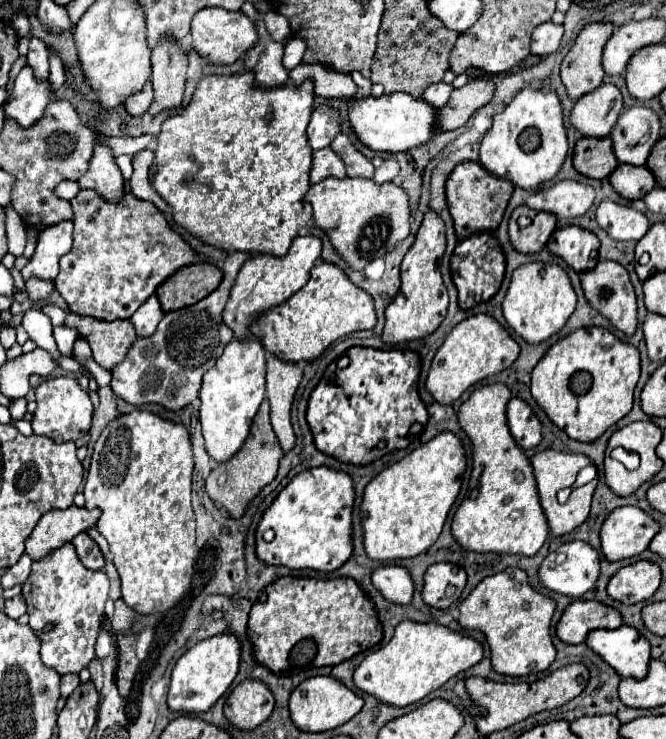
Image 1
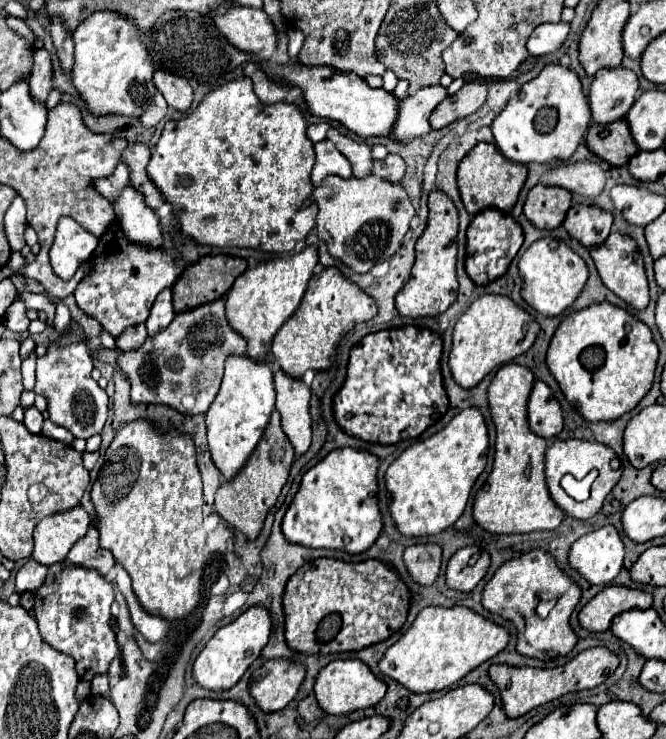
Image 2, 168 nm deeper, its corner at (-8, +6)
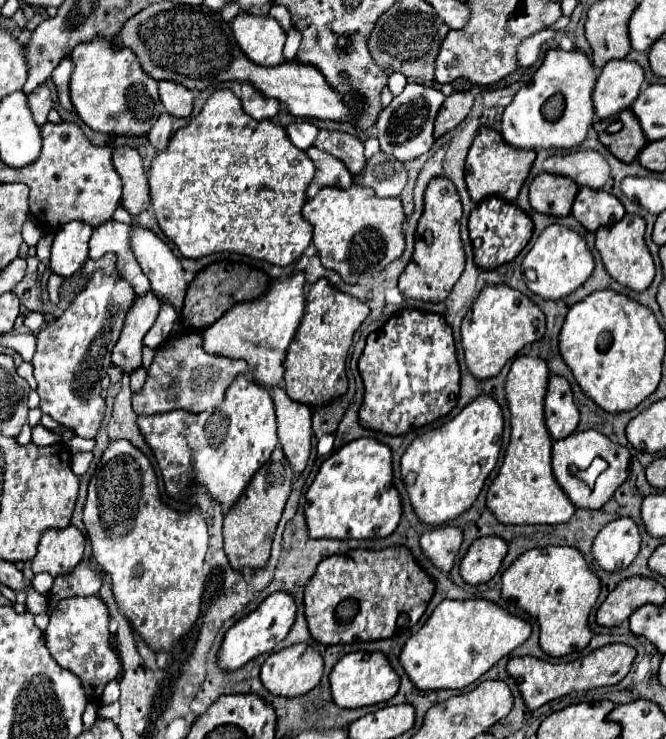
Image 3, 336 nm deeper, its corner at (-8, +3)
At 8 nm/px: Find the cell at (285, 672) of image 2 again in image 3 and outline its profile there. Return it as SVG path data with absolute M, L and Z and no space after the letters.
M304 643L272 653L262 669L262 685L276 697L298 697L320 683L324 661L320 653Z

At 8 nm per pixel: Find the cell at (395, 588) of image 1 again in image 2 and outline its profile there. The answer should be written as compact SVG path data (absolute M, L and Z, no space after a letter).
M412 544L404 552L404 562L408 566L410 576L422 584L430 586L442 564L442 546L440 544Z

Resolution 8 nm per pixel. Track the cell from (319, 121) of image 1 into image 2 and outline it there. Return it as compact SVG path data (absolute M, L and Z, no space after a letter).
M310 124L310 126L306 128L306 136L316 144L316 142L320 142L320 140L326 138L328 128L330 128L328 124Z

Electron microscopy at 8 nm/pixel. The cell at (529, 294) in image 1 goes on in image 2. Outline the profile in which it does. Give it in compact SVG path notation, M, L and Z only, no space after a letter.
M554 238L536 240L520 258L520 276L524 278L522 298L544 316L562 314L582 292L588 280L586 262L566 244Z

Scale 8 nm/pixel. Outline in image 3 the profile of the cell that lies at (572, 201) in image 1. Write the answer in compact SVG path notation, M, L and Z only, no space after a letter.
M572 151L568 155L552 155L544 161L544 171L572 179L580 187L600 191L608 181L610 167L596 151Z

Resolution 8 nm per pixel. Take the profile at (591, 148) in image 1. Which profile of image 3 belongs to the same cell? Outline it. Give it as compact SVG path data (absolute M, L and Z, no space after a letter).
M626 109L618 115L618 121L622 121L622 129L618 133L606 133L606 127L610 125L610 121L598 121L594 123L594 129L598 133L600 143L622 163L632 163L638 153L644 149L646 145L646 137L642 135L642 129L638 127L638 119L636 115Z

